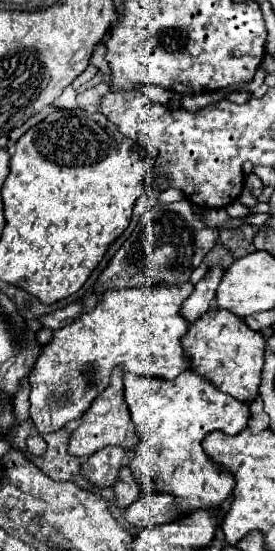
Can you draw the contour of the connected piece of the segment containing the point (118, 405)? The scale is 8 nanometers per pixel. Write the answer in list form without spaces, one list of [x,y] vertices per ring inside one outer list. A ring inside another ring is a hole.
[[[117,367],[111,373],[111,383],[107,385],[107,389],[103,393],[99,393],[91,407],[83,413],[81,423],[75,427],[75,431],[71,433],[71,441],[69,441],[69,455],[73,457],[89,457],[93,453],[97,453],[103,447],[115,445],[115,447],[125,447],[125,449],[133,449],[137,443],[137,433],[133,431],[133,421],[129,419],[129,409],[125,407],[125,399],[121,397],[121,383],[123,383],[123,371]]]

